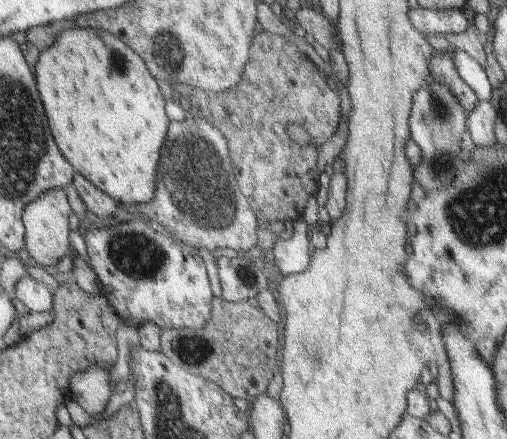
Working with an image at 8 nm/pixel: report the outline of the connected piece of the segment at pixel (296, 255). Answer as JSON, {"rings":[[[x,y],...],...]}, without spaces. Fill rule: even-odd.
{"rings":[[[298,219],[294,221],[294,234],[290,237],[282,234],[276,240],[272,240],[271,247],[274,256],[274,263],[283,275],[300,274],[307,269],[310,255],[309,227]]]}

